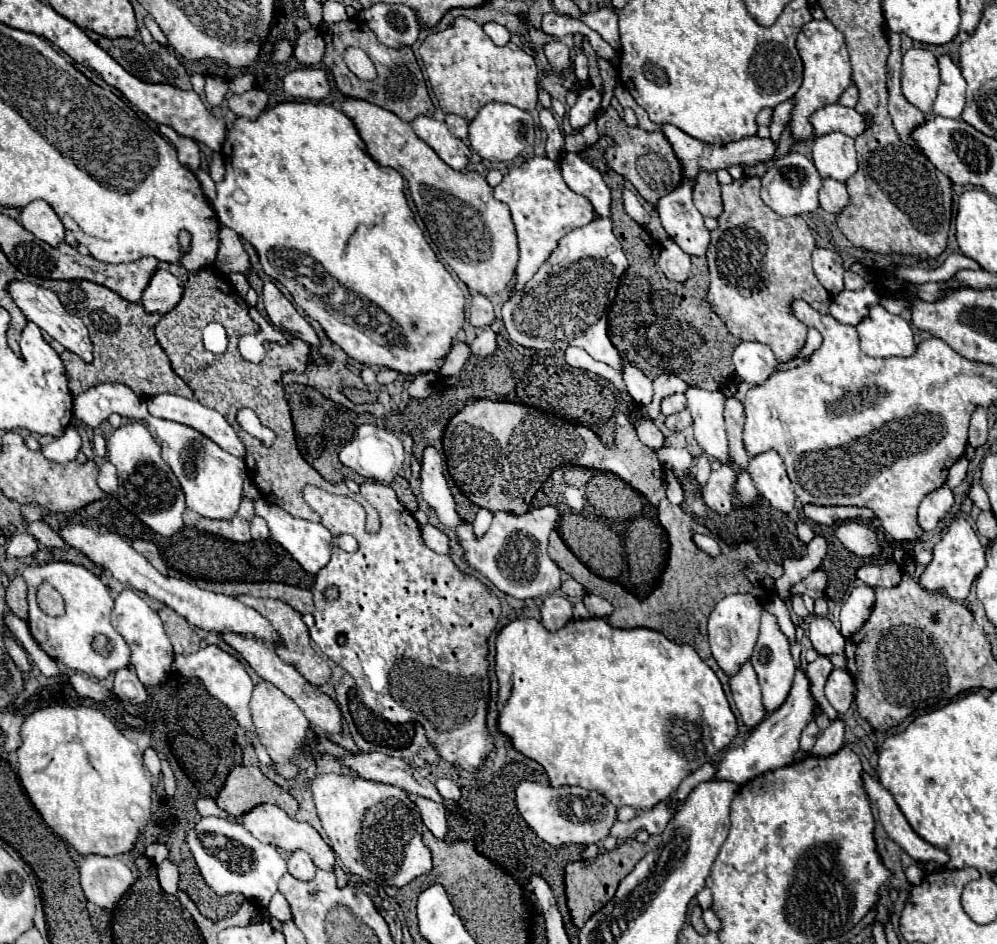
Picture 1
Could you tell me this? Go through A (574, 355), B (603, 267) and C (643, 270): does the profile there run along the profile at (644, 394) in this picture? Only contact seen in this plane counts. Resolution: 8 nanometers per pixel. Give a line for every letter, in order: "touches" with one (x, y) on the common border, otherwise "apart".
A: touches (625, 387)
B: touches (619, 363)
C: touches (636, 365)

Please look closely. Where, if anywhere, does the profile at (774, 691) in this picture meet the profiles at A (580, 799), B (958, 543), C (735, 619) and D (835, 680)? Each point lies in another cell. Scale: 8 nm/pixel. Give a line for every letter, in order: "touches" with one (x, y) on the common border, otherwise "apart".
A: apart
B: apart
C: touches (757, 636)
D: apart

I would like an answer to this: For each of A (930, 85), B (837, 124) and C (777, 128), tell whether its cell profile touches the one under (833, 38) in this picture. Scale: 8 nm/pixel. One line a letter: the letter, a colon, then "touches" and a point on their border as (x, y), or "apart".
A: apart
B: touches (814, 112)
C: touches (791, 110)

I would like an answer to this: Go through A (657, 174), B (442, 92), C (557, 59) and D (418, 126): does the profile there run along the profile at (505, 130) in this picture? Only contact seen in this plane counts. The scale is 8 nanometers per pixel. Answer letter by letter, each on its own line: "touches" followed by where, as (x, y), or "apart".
A: apart
B: touches (501, 102)
C: apart
D: touches (470, 147)

